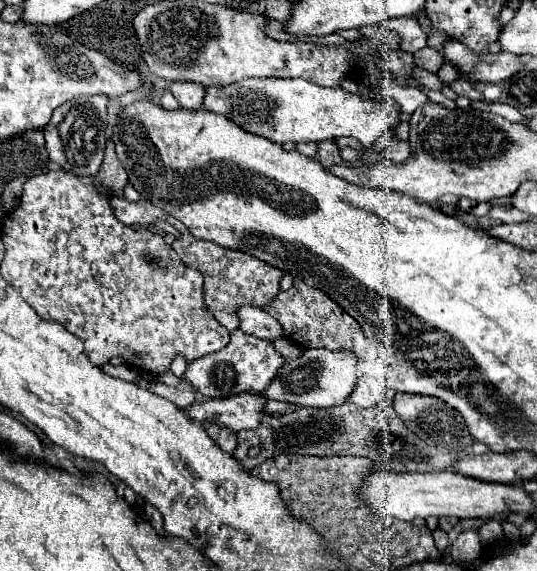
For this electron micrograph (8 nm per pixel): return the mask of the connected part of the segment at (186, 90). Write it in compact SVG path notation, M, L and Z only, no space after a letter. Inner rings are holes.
M172 81L172 83L168 85L168 89L174 93L174 97L176 97L176 101L180 103L182 109L196 111L196 109L200 109L202 103L204 103L204 95L206 95L204 85L186 83L186 81Z

